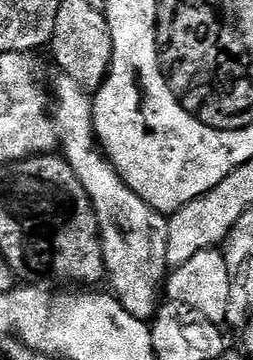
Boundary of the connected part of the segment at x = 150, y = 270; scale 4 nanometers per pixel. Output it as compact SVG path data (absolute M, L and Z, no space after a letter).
M59 76L57 80L54 89L52 85L52 97L58 100L58 106L53 106L52 116L58 132L60 153L72 171L76 171L76 179L80 179L94 208L102 240L102 258L106 264L108 285L111 285L109 288L124 311L149 322L160 308L158 293L160 297L168 276L166 256L170 223L167 214L158 213L144 203L144 199L128 188L121 175L106 160L94 136L94 106L86 90L67 77Z

